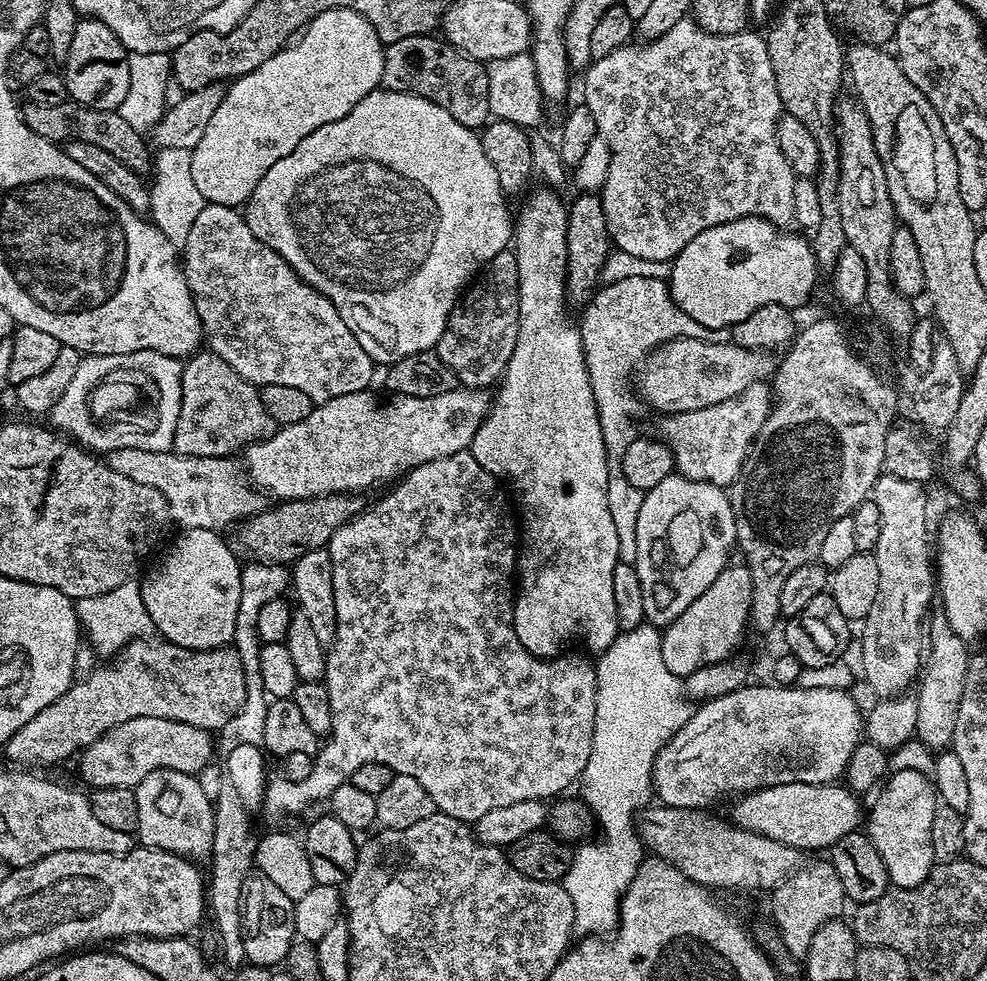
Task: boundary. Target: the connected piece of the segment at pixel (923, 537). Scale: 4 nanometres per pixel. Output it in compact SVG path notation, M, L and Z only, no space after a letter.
M882 474L876 479L876 484L873 486L870 493L870 499L876 503L876 509L880 515L880 533L878 534L878 542L874 549L874 555L878 562L878 595L874 597L874 606L870 606L870 610L864 616L862 621L862 627L864 627L864 629L858 632L858 640L860 636L860 664L864 667L864 680L877 692L875 695L880 698L891 698L907 693L909 689L917 683L918 673L922 668L922 625L929 615L930 605L933 603L931 600L934 600L934 556L931 551L928 553L928 544L930 548L930 528L928 532L928 496L924 491L926 491L926 488L923 484L919 484L918 482L906 482L904 478L894 478L893 476Z

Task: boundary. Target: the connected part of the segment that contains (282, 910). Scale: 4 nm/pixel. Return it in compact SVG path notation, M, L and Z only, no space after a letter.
M259 870L253 871L242 886L244 913L244 955L249 964L283 965L290 946L297 939L294 930L294 902L274 886Z

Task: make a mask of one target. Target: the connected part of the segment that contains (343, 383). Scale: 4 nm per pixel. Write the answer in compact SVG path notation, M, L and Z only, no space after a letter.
M205 203L204 209L195 219L194 226L191 227L190 234L187 235L186 244L182 249L182 267L200 324L204 327L207 347L216 352L218 358L222 358L222 362L234 366L234 370L238 374L242 374L242 378L246 378L251 384L257 386L266 384L294 386L294 390L302 390L302 394L306 394L313 402L333 400L342 394L363 392L371 385L368 383L372 380L374 362L370 358L370 354L366 354L366 350L362 350L362 346L358 346L358 338L354 338L354 334L350 334L346 322L342 322L342 314L338 314L332 299L325 296L319 288L306 283L274 249L256 238L250 230L250 226L246 226L243 215L236 208Z

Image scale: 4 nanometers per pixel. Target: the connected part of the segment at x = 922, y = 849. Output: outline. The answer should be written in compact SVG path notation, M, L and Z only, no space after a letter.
M912 768L894 772L883 781L882 787L875 793L877 796L872 809L869 812L867 809L866 831L870 842L874 842L874 850L878 850L882 857L882 866L886 866L889 881L897 888L913 888L921 884L934 867L930 826L934 826L934 810L938 797L931 779L925 773L923 776Z

